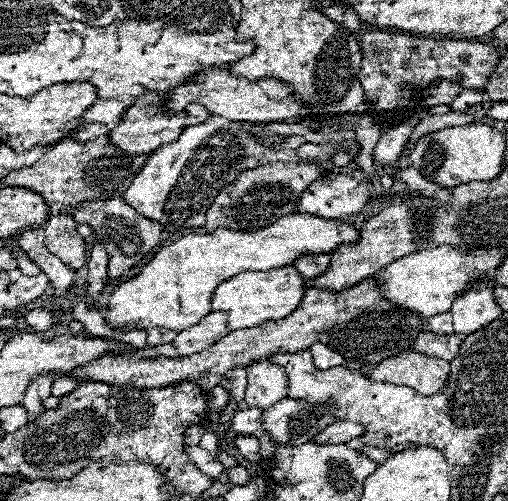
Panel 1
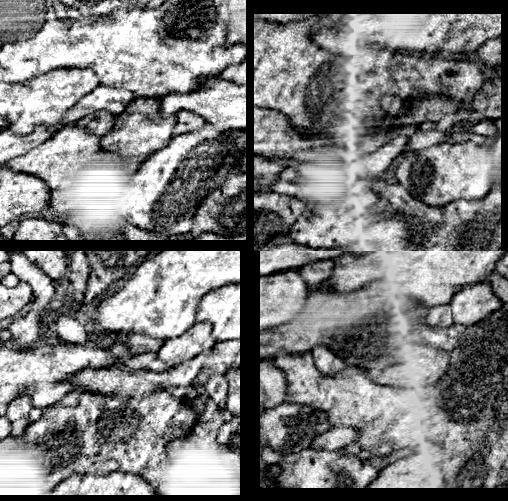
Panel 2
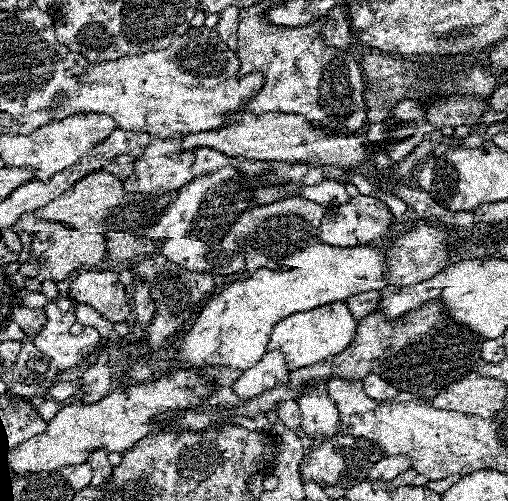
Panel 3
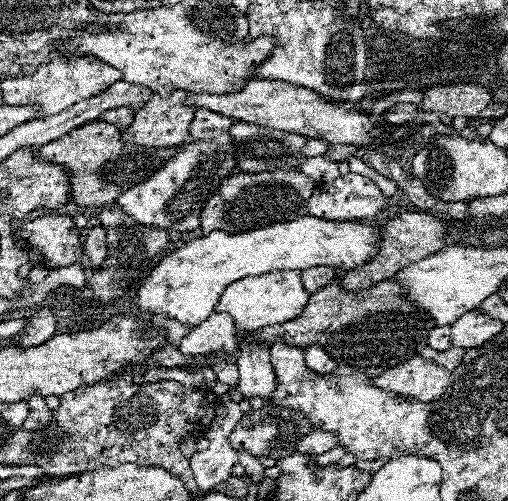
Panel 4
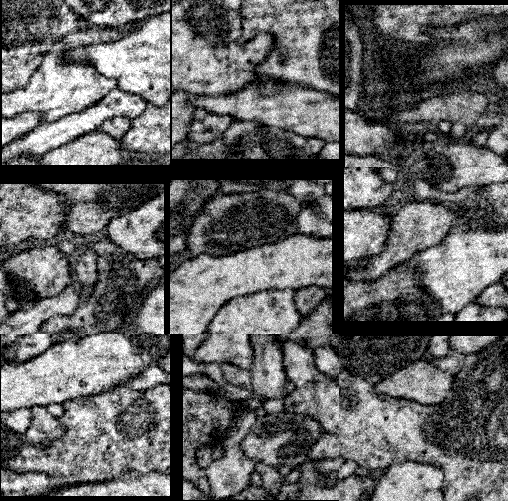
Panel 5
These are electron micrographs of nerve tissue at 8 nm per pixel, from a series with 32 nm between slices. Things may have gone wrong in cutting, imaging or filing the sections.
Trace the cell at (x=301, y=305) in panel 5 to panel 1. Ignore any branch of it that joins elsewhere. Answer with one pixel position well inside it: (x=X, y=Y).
(x=310, y=266)

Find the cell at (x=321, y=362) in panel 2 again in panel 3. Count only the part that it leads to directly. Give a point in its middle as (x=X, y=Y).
(x=375, y=387)

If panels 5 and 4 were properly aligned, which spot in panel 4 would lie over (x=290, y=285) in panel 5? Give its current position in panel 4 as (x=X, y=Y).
(x=300, y=266)

